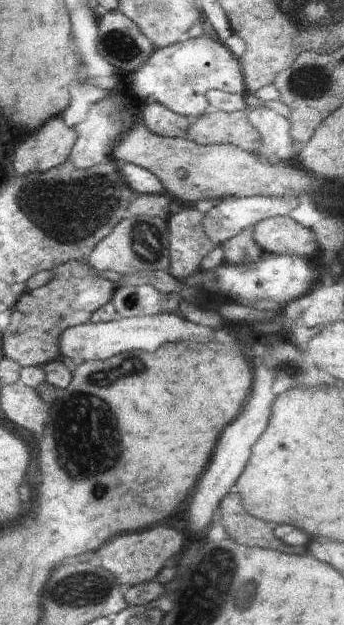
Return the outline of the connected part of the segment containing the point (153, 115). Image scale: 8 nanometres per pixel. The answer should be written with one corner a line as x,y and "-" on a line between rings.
149,101
149,105
143,109
141,119
153,133
168,138
184,137
183,133
189,127
189,121
185,117
177,117
177,113
166,108
163,104

